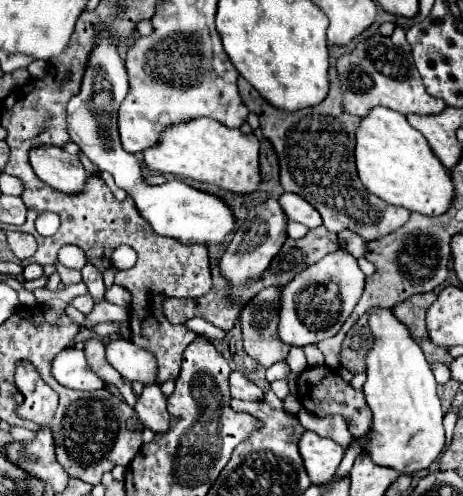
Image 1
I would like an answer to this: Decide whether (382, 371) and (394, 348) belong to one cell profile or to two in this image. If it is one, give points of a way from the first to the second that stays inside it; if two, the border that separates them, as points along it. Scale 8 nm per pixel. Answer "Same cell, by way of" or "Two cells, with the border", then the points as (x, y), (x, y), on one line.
Same cell, by way of (393, 362)

